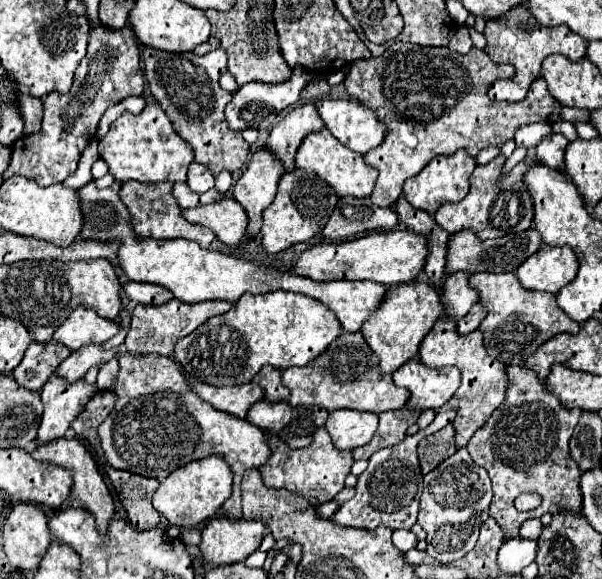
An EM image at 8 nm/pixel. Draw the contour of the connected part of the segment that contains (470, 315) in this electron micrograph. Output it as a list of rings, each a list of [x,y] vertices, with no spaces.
[[[477,302],[477,304],[467,312],[467,316],[463,316],[463,318],[457,322],[459,334],[465,336],[465,334],[477,330],[479,324],[481,324],[481,320],[483,320],[485,316],[487,316],[487,308],[485,308],[481,302]]]

